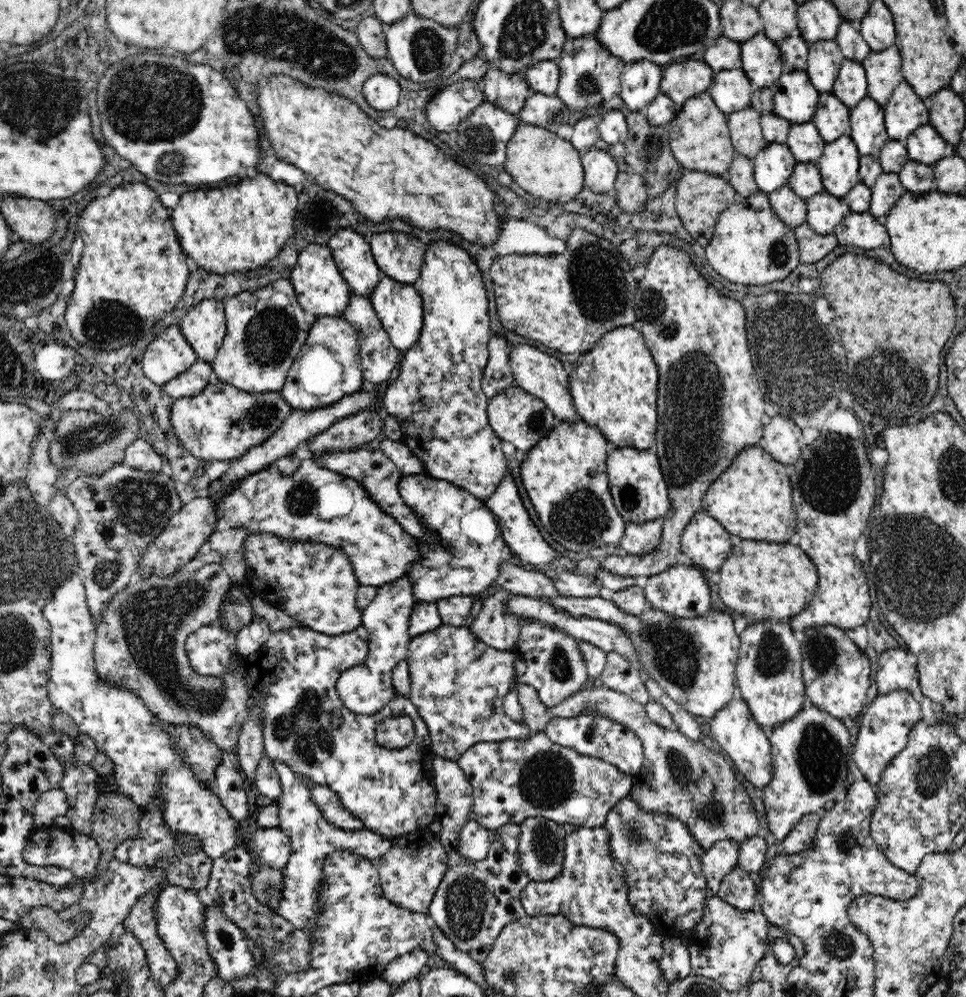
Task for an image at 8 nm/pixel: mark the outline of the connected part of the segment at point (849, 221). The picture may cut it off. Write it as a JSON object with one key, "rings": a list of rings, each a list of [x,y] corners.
{"rings":[[[869,212],[850,213],[834,229],[838,245],[873,249],[888,245],[889,236],[884,222],[874,219]]]}

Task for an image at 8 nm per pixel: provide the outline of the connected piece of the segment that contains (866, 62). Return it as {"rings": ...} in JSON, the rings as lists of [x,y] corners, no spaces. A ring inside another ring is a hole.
{"rings":[[[894,44],[880,52],[871,52],[861,63],[868,81],[866,96],[884,108],[894,89],[903,81],[902,57],[898,47]]]}

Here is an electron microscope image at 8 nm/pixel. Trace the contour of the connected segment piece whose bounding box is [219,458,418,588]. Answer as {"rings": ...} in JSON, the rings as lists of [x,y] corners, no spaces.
{"rings":[[[314,458],[301,460],[298,470],[292,476],[282,475],[280,469],[272,464],[254,474],[248,474],[246,478],[238,480],[236,484],[226,487],[228,490],[220,494],[222,500],[219,504],[223,517],[228,521],[230,527],[243,524],[249,534],[266,532],[275,534],[278,538],[310,540],[337,546],[350,559],[361,586],[379,588],[394,582],[403,577],[410,562],[418,558],[416,539],[406,533],[394,518],[382,512],[382,509],[378,508],[378,505],[368,497],[368,493],[362,489],[362,485],[358,484],[358,481],[328,470],[326,467],[318,467]]]}

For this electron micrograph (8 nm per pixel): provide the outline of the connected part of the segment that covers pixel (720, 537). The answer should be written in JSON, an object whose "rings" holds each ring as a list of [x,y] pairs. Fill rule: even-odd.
{"rings":[[[700,510],[682,533],[681,552],[698,568],[718,573],[735,541],[716,519]]]}

